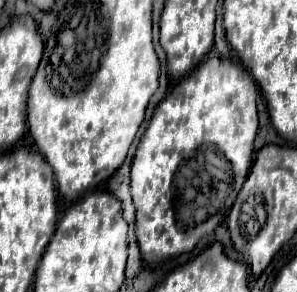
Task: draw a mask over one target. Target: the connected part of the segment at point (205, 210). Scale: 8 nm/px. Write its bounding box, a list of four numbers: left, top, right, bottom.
[131,57,257,263]

